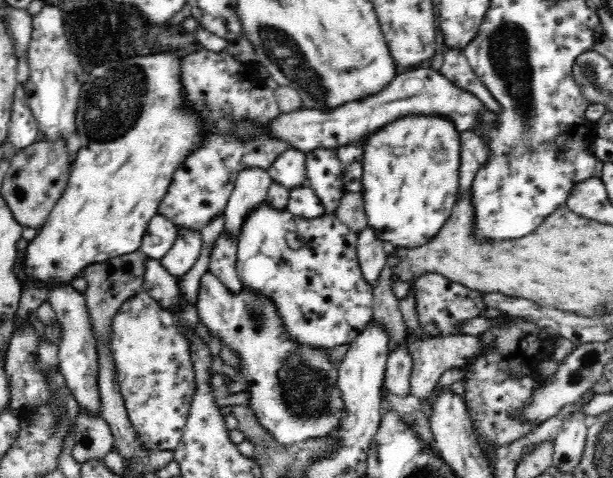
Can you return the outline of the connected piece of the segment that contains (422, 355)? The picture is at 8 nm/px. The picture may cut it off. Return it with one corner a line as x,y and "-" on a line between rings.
413,281
409,282
409,284
407,295
398,300
398,307
406,329
404,346
412,361
410,373
411,394
422,401
425,397
431,396
445,371
455,367
464,367
467,363
471,363
480,350
480,343
478,343
476,336
472,335
437,334
433,336
433,334
427,334
421,320
419,320
419,313
416,309
417,296
415,296

